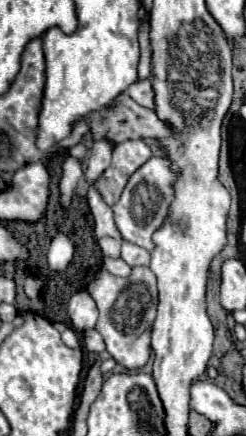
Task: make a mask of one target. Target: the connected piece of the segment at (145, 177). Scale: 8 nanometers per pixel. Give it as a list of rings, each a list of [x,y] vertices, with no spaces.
[[[151,157],[145,165],[141,165],[125,185],[119,201],[113,205],[113,217],[115,225],[123,237],[123,241],[135,243],[139,247],[145,247],[151,251],[151,235],[161,227],[163,219],[167,217],[167,207],[171,203],[173,195],[173,181],[175,173],[169,169],[167,157]]]

